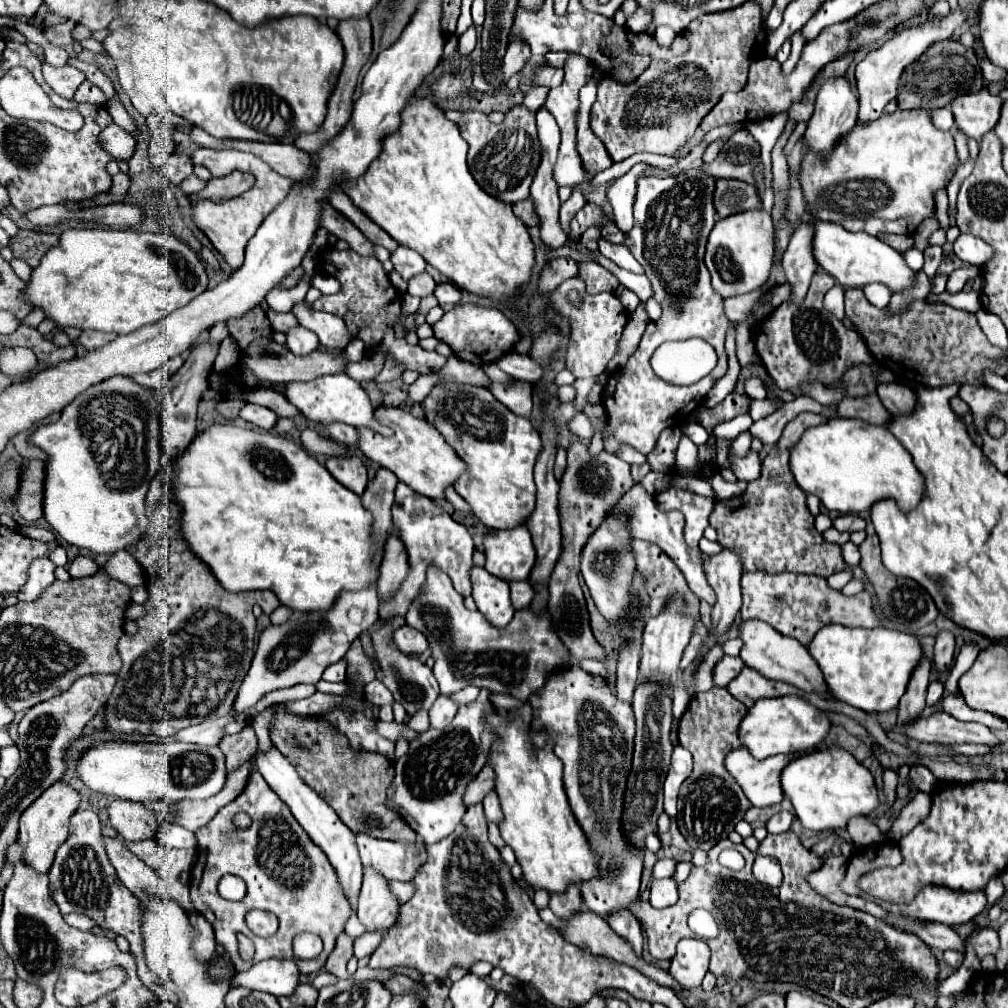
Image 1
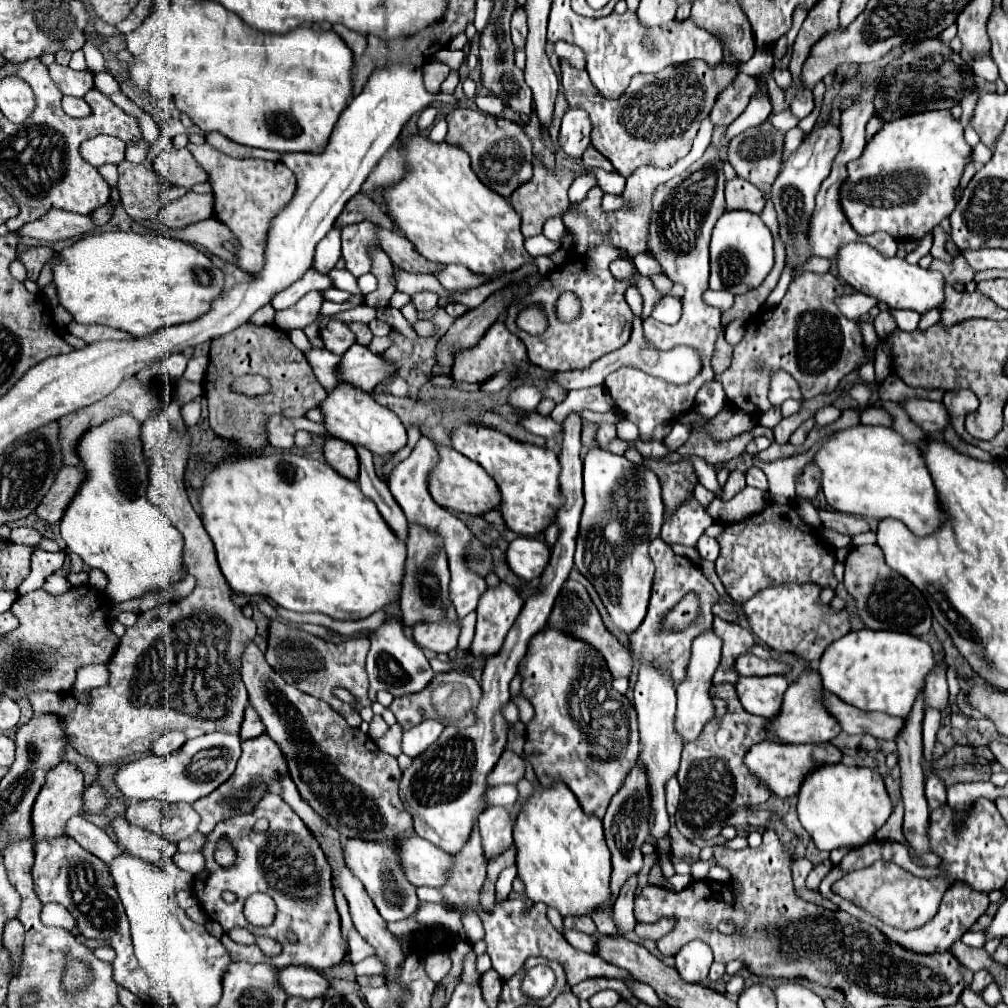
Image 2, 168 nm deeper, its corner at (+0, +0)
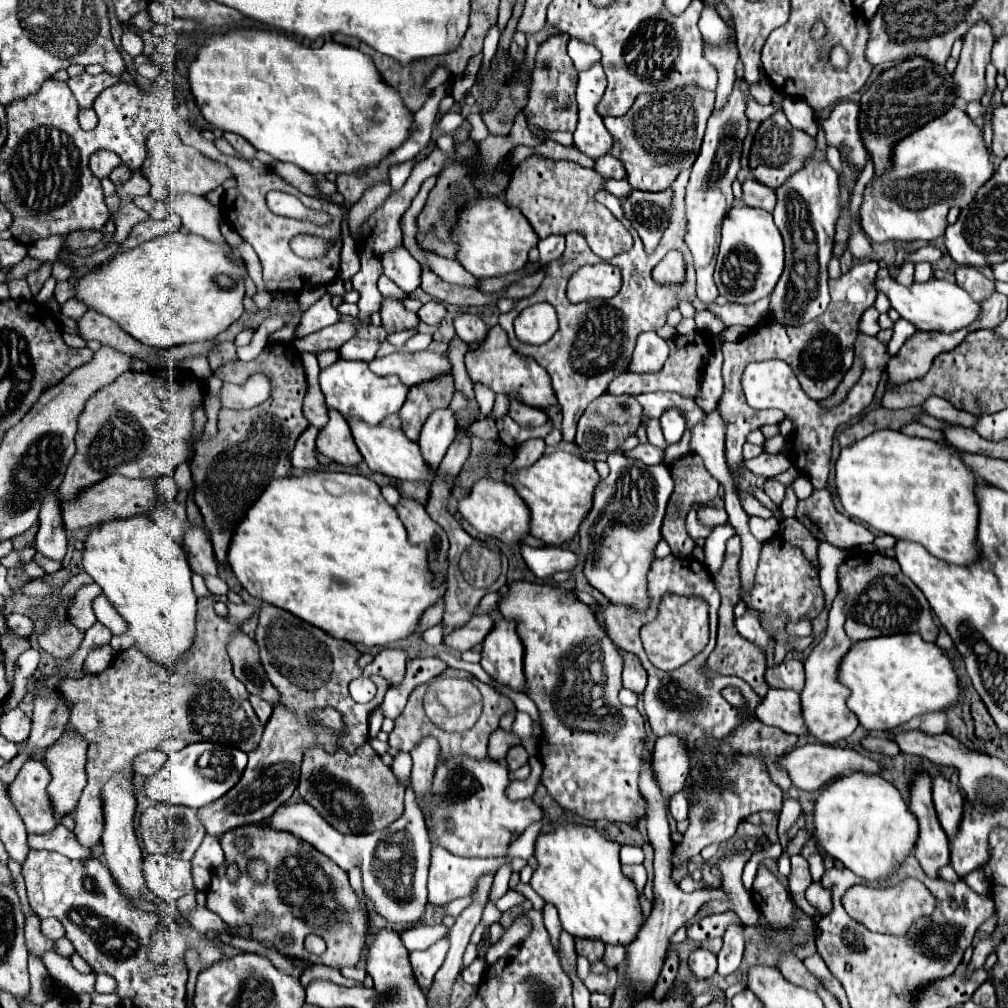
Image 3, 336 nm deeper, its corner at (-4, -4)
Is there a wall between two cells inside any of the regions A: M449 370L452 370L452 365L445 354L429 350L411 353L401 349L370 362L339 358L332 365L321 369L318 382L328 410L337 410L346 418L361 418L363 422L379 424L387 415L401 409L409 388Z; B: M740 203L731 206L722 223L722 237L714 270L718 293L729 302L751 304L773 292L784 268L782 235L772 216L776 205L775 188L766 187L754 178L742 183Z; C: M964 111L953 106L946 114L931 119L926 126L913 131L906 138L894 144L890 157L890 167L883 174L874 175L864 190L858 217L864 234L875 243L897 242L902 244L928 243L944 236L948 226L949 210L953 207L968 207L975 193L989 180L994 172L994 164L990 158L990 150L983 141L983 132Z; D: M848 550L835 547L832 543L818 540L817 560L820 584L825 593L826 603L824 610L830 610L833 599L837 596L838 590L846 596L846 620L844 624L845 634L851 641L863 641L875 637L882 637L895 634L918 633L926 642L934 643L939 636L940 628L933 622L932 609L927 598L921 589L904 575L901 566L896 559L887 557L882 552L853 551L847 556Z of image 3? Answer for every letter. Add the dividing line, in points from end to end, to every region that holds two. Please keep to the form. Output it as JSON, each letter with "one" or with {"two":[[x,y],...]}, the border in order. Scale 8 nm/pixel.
{"A":{"two":[[368,362],[367,365],[372,372],[381,376],[395,375],[408,388]]},"B":{"two":[[740,203],[763,208],[771,213]]},"C":"one","D":{"two":[[847,556],[837,569],[839,589]]}}

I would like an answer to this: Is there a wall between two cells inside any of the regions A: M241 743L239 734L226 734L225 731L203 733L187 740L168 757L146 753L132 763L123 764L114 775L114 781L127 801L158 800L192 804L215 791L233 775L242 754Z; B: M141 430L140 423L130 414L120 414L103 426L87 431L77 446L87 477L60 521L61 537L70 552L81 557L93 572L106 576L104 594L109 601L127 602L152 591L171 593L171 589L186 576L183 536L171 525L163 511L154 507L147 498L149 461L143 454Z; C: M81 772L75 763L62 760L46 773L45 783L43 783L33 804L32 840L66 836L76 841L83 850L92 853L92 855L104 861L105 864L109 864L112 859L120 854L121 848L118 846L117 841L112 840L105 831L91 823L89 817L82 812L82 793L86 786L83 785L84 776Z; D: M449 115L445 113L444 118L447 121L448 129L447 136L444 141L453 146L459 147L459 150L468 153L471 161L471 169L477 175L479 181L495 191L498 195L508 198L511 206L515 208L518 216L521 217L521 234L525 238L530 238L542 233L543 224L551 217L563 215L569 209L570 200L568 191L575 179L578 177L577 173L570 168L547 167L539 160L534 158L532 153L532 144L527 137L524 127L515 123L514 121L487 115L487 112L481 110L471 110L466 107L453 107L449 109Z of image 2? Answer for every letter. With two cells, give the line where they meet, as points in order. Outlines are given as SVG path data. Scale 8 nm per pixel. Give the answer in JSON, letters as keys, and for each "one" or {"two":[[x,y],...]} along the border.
{"A":"one","B":"one","C":{"two":[[82,813],[74,814],[65,823],[62,830],[64,835]]},"D":{"two":[[535,159],[531,163],[530,177],[507,197]]}}

